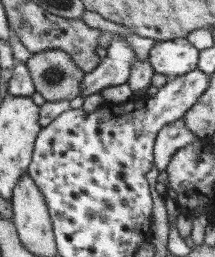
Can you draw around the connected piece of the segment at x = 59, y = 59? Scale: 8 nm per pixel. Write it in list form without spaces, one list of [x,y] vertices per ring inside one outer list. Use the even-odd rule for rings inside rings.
[[[49,49],[34,53],[26,62],[36,91],[47,101],[73,100],[81,94],[81,81],[86,72],[76,65],[68,52],[59,49]]]

